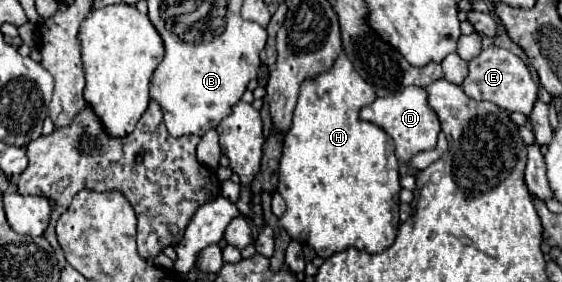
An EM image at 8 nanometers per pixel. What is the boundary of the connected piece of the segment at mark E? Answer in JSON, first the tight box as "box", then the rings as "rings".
{"box":[461,46,539,116],"rings":[[[489,46],[469,62],[469,74],[463,80],[461,88],[473,100],[489,100],[507,112],[523,112],[525,116],[531,114],[535,102],[539,100],[539,86],[531,78],[527,64],[501,46]]]}

